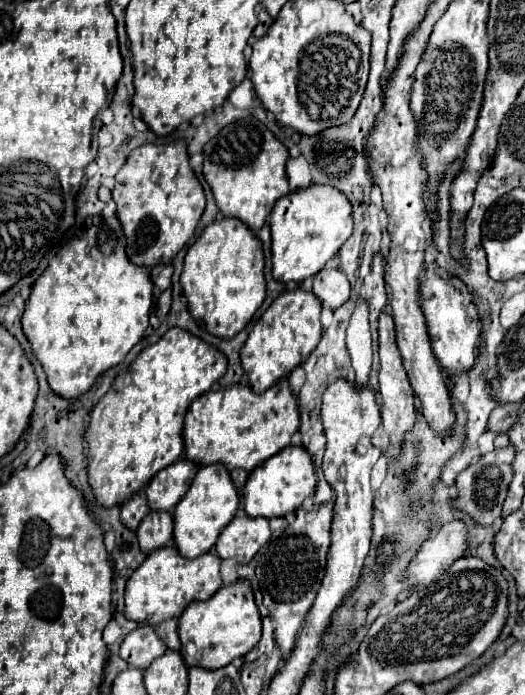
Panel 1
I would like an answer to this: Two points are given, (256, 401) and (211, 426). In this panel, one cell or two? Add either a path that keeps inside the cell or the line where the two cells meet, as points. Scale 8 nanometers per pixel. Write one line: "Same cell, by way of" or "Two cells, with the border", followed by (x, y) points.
Same cell, by way of (240, 423), (217, 418)

